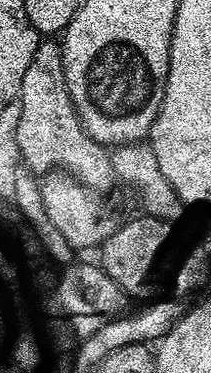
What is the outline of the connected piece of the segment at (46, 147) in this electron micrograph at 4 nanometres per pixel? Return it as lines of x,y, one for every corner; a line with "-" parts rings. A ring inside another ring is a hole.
41,40
34,51
34,59
30,59
26,75
22,75
18,100
22,107
22,119
18,121
18,151
24,167
37,175
67,171
97,191
108,191
111,185
117,184
111,152
86,132
72,106
70,93
66,91
60,46
55,40

